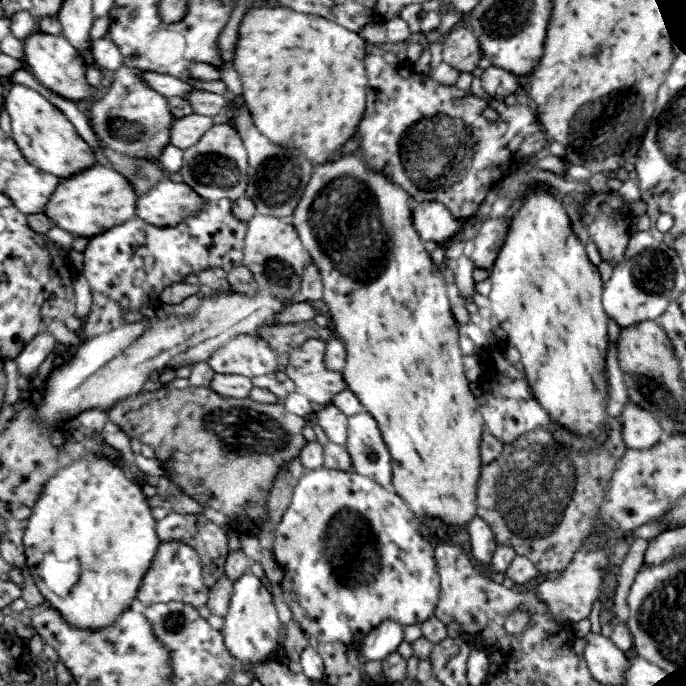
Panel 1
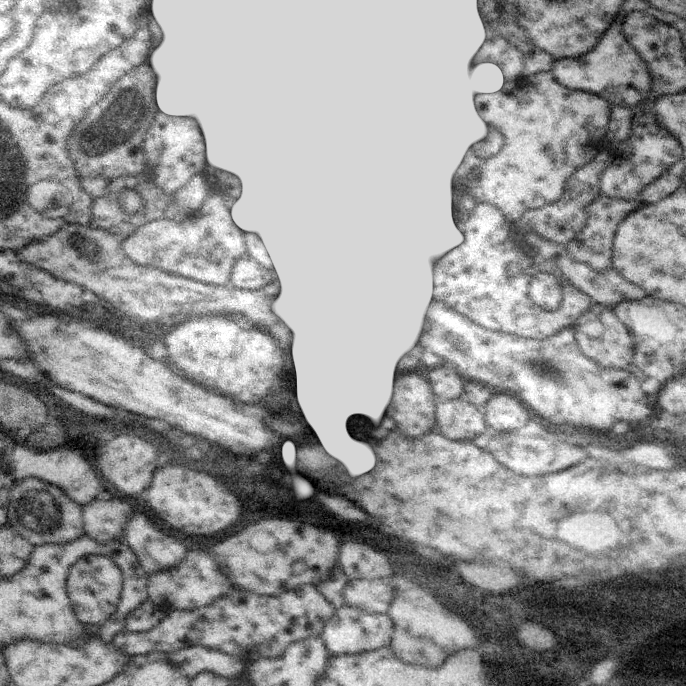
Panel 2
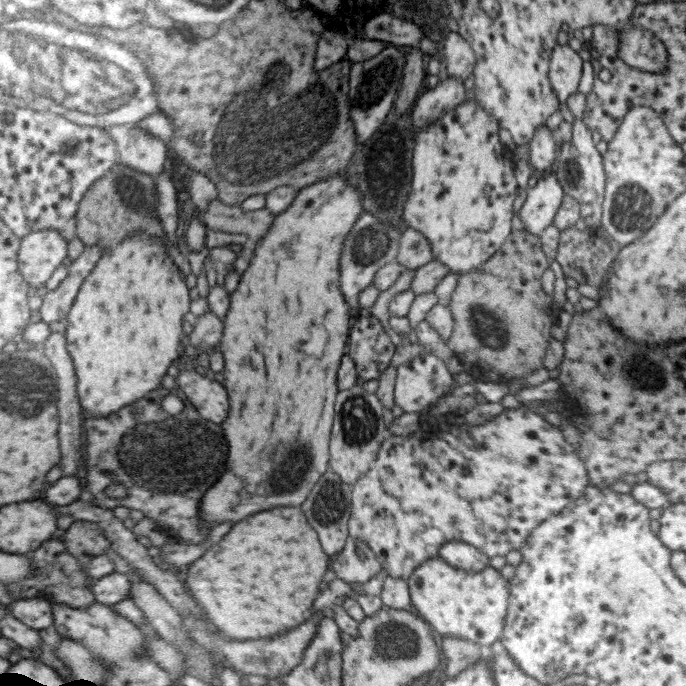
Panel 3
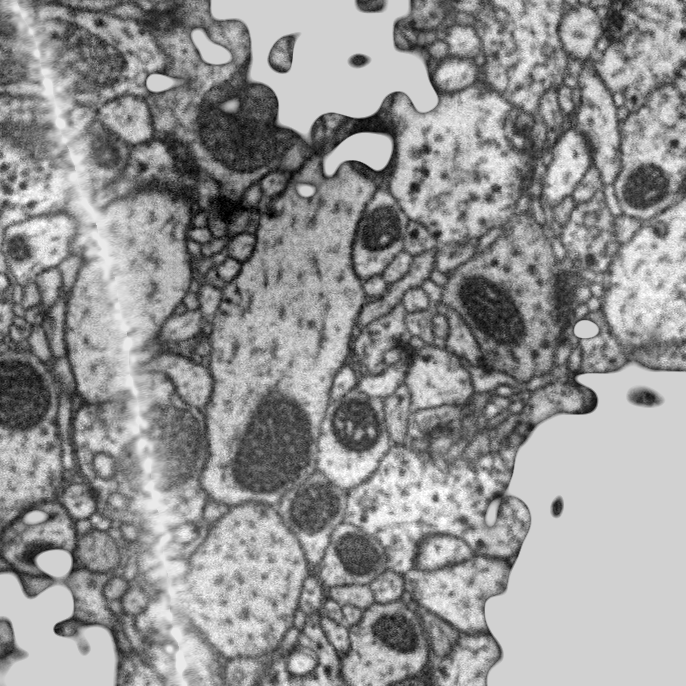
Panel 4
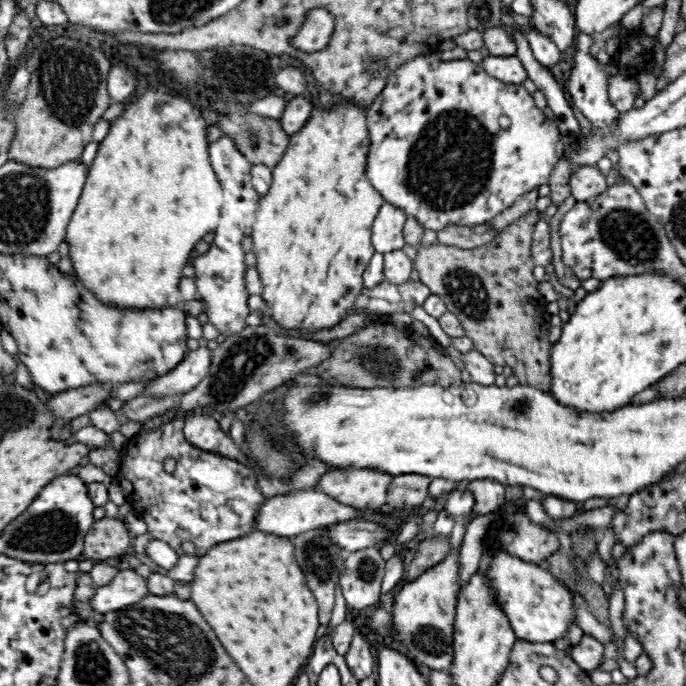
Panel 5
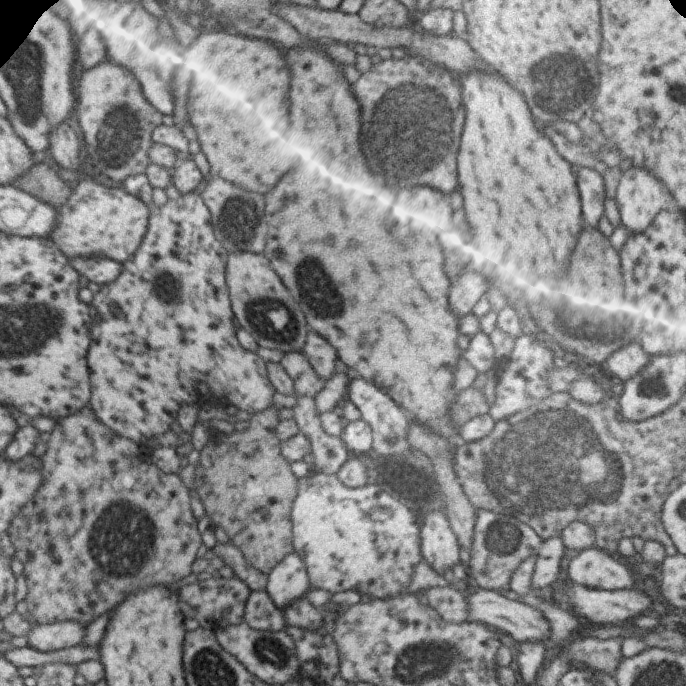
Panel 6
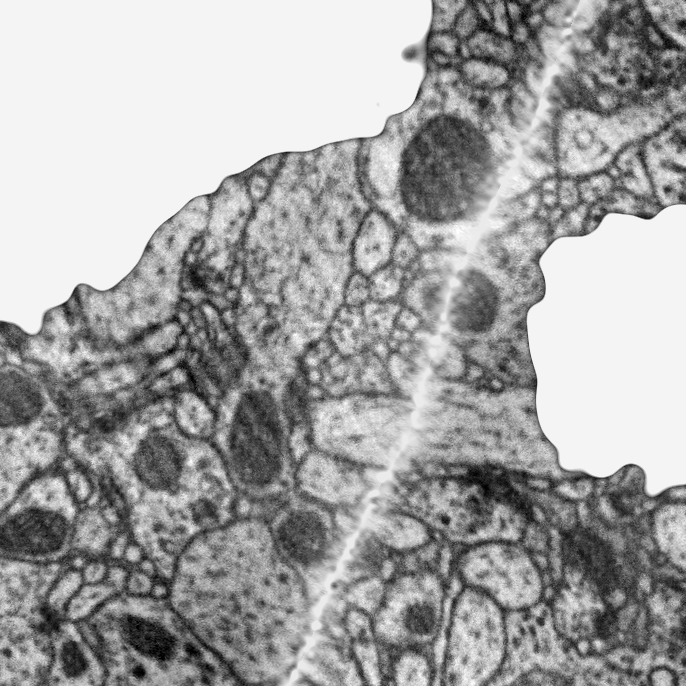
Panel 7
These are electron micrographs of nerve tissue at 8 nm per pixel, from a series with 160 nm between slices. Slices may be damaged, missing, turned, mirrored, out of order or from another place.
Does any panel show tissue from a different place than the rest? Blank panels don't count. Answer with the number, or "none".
2

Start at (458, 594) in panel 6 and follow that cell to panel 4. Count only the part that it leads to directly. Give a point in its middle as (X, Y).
(462, 42)

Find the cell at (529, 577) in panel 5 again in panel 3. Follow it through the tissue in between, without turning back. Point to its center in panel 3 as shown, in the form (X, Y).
(475, 608)

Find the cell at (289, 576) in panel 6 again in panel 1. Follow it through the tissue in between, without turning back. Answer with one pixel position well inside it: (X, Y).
(251, 626)

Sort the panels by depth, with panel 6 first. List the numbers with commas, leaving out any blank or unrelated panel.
6, 3, 4, 1, 7, 5

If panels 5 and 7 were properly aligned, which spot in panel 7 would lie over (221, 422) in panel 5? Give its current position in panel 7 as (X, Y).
(209, 415)

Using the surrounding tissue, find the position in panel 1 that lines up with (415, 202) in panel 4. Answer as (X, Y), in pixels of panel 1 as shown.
(355, 490)

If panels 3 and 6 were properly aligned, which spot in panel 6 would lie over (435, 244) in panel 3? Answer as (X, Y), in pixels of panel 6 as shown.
(348, 487)

